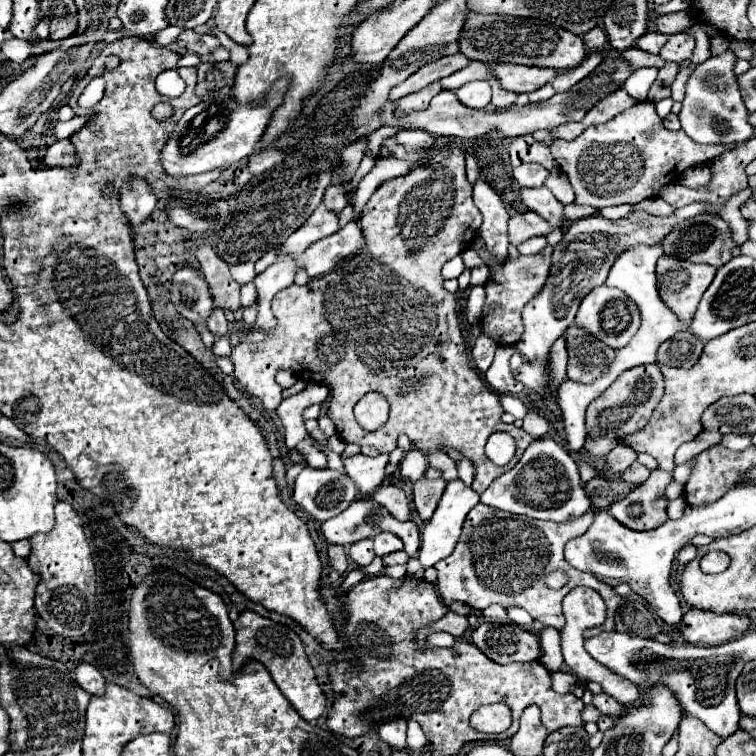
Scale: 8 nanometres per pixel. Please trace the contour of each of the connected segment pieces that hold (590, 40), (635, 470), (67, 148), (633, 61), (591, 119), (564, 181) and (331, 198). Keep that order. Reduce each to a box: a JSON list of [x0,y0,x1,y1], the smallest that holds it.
[[583,28,605,50],[621,462,651,484],[45,140,79,168],[621,48,665,70],[583,86,635,126],[545,170,575,204],[323,186,351,212]]

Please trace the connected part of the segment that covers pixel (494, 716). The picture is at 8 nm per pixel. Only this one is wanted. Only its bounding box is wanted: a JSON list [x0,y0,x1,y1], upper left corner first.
[471,703,511,734]

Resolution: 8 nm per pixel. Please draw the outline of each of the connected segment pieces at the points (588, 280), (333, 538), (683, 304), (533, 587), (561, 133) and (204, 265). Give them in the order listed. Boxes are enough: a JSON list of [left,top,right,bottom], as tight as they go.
[[517,204,707,392],[321,498,421,556],[657,256,715,328],[435,504,623,638],[553,124,577,140],[195,242,241,312]]

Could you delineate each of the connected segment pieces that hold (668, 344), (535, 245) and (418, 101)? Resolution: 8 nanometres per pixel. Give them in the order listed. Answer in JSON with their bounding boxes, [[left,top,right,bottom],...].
[[657,332,703,368],[517,236,547,254],[397,82,443,114]]

